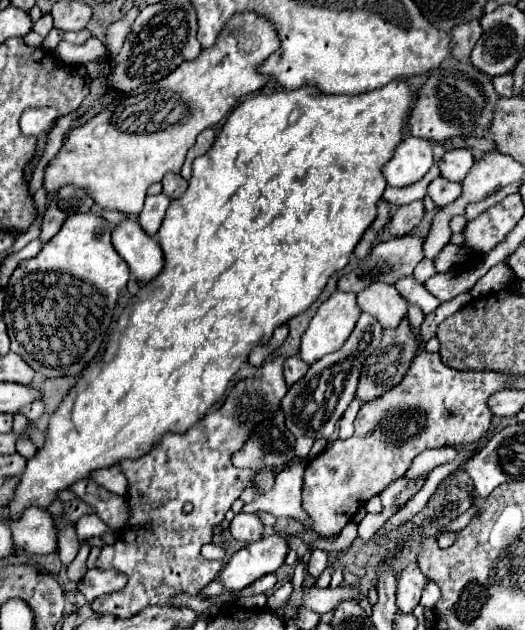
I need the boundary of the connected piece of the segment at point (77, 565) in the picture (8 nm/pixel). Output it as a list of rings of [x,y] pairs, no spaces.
[[[82,542],[80,544],[80,550],[78,550],[78,556],[68,564],[68,578],[74,580],[74,582],[80,582],[84,572],[88,570],[86,568],[86,560],[88,560],[88,554],[90,554],[90,544],[88,542]]]

